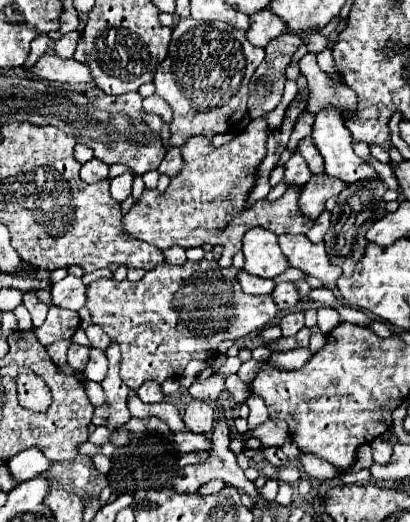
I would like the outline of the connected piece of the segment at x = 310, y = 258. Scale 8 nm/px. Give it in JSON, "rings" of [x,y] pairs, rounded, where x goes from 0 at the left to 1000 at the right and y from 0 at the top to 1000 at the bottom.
{"rings":[[[685,450],[680,469],[710,511],[734,515],[798,546],[832,531],[832,515],[807,508],[788,466],[754,466],[744,450]]]}

